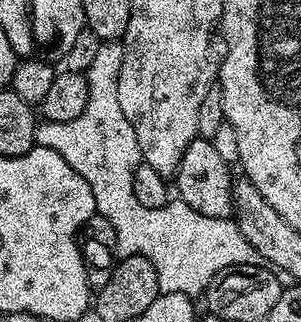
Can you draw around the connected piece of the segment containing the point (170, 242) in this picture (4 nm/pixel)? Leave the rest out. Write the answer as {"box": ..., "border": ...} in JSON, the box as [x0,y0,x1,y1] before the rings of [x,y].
{"box":[34,41,263,299],"border":[[[104,41],[100,47],[100,51],[96,51],[96,56],[92,58],[92,67],[88,67],[85,71],[86,82],[88,83],[88,103],[84,107],[84,111],[80,111],[80,115],[76,115],[76,119],[72,119],[68,123],[42,123],[34,130],[35,145],[43,145],[52,151],[56,151],[56,155],[60,155],[64,159],[64,163],[68,163],[68,167],[72,167],[72,171],[76,171],[76,175],[80,175],[80,179],[84,179],[84,183],[88,183],[88,187],[92,187],[92,199],[96,199],[96,211],[100,215],[104,215],[104,219],[108,219],[108,223],[112,223],[112,228],[116,231],[116,253],[119,258],[124,257],[143,257],[148,259],[148,263],[152,263],[152,267],[156,267],[156,275],[158,276],[159,294],[164,293],[182,293],[185,297],[194,299],[205,294],[207,287],[212,283],[212,279],[218,273],[223,273],[225,269],[230,269],[234,265],[261,265],[263,264],[260,251],[256,251],[252,247],[252,243],[248,243],[248,239],[244,239],[244,235],[240,231],[237,220],[227,219],[224,217],[209,217],[208,215],[185,215],[186,217],[178,217],[179,206],[174,203],[168,203],[159,209],[152,207],[143,207],[132,191],[132,179],[136,167],[142,161],[142,152],[140,151],[140,143],[136,143],[136,131],[134,125],[128,123],[128,119],[124,119],[124,111],[120,108],[120,95],[117,90],[120,88],[120,67],[124,63],[124,44],[118,41]]]}

